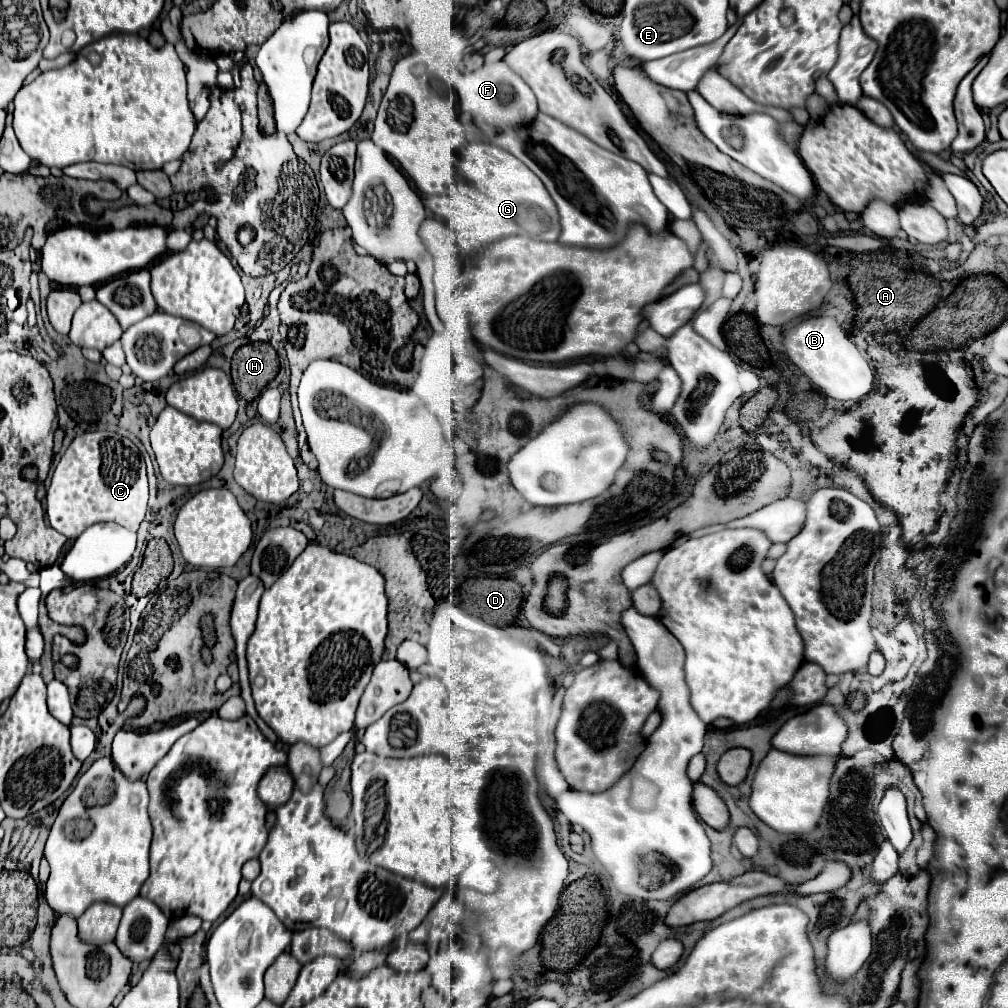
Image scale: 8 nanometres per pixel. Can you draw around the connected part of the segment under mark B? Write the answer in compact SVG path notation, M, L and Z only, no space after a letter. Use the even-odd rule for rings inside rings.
M813 316L785 332L787 358L825 394L835 400L861 400L873 390L875 370L863 352L851 342L841 324L831 316ZM863 378L863 380L861 380ZM863 382L863 388L859 388Z

